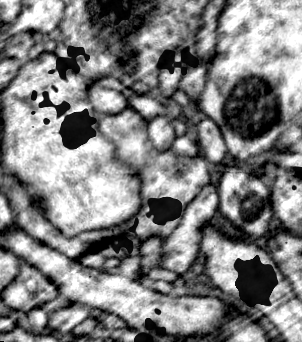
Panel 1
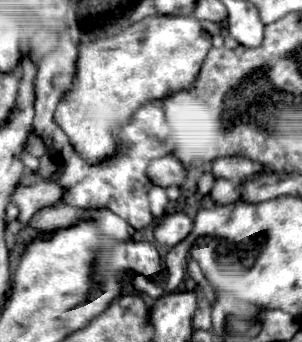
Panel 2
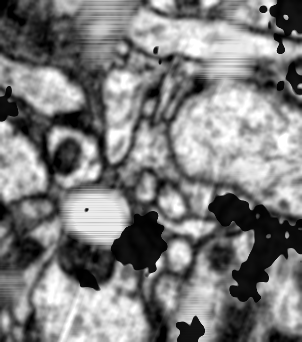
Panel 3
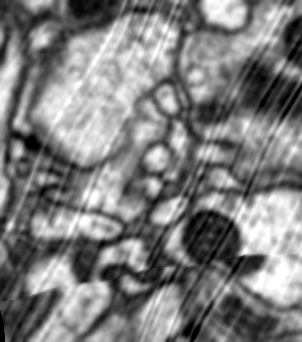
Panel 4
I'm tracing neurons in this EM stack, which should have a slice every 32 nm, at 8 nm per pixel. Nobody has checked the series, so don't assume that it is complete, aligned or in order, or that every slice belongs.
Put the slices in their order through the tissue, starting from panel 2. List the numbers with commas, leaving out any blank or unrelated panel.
2, 1, 4, 3

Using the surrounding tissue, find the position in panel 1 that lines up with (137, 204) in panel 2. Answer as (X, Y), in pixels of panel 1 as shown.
(189, 169)

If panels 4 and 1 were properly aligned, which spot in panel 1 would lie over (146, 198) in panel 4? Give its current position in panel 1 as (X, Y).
(193, 157)

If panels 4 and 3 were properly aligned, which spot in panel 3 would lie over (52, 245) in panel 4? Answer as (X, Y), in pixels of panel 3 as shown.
(99, 95)

